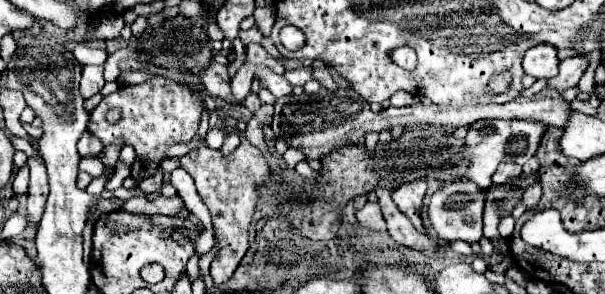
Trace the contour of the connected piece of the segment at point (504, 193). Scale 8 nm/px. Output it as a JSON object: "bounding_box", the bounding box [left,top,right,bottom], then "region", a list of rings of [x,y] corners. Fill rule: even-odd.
{"bounding_box":[485,176,539,242],"region":[[[529,176],[529,178],[513,178],[505,186],[493,186],[487,190],[487,202],[485,202],[485,236],[493,242],[499,242],[499,232],[497,224],[501,218],[509,216],[513,206],[521,202],[521,194],[525,188],[533,186],[539,182],[539,176]]]}

